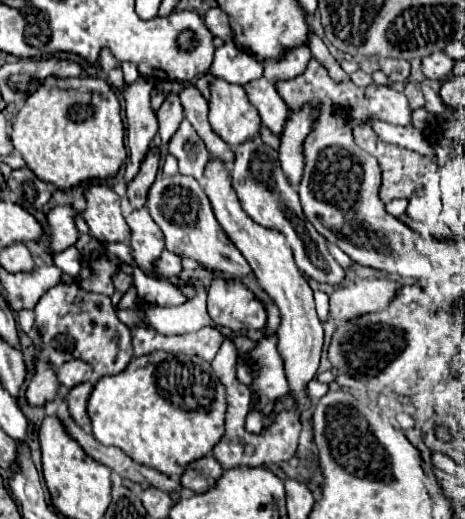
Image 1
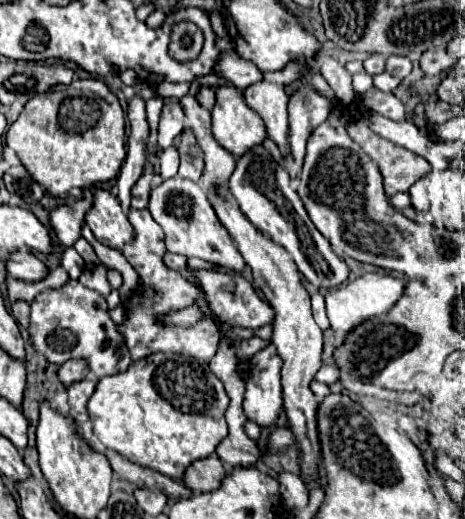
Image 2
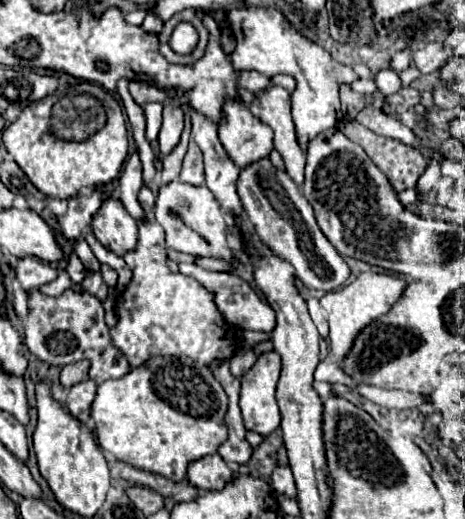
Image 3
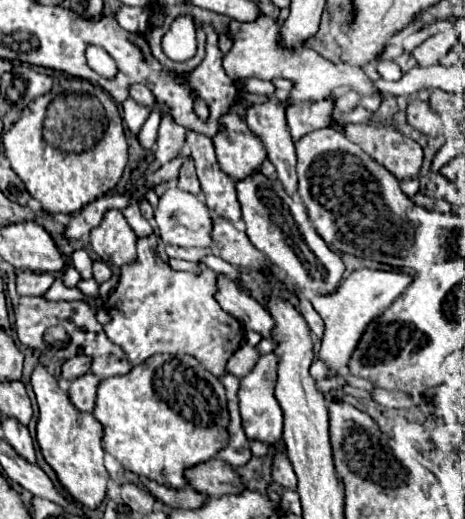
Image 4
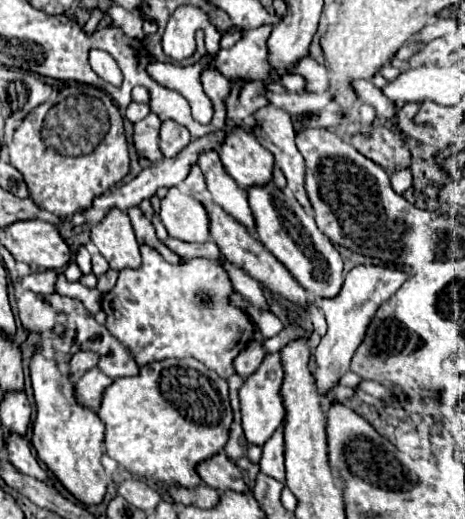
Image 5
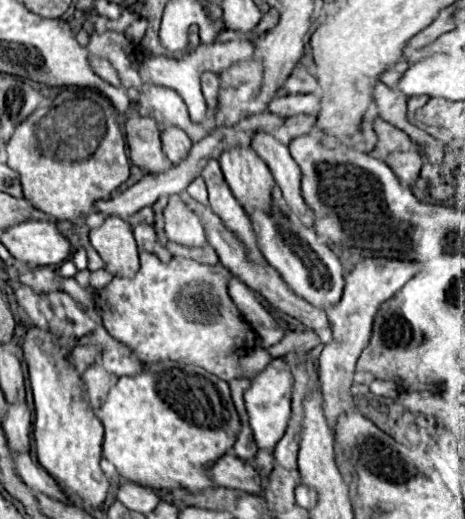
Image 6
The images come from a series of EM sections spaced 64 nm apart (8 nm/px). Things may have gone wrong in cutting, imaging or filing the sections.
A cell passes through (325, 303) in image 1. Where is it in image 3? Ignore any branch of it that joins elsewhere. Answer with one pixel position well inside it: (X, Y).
(314, 307)

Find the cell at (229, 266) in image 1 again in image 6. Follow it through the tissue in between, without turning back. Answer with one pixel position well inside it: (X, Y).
(182, 225)

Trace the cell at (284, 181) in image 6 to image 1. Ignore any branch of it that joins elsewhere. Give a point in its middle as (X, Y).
(263, 96)

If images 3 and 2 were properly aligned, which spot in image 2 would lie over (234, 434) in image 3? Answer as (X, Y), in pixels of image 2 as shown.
(235, 434)

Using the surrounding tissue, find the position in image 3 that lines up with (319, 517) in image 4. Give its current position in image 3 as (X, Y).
(313, 516)

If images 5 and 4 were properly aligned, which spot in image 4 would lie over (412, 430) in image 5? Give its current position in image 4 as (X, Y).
(412, 427)

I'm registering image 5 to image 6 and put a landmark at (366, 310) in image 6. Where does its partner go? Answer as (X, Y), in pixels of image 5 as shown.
(363, 309)

